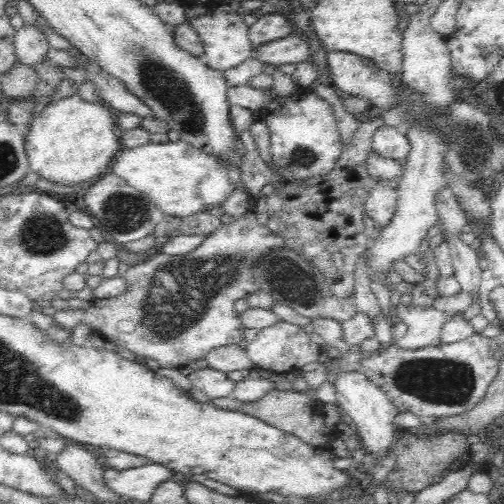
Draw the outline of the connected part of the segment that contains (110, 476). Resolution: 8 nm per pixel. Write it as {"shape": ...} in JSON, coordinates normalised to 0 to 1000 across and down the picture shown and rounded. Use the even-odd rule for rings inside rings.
{"shape":[[[294,917],[288,925],[246,935],[210,933],[202,954],[234,986],[266,996],[294,996],[306,968],[343,944],[345,938],[333,929]]]}

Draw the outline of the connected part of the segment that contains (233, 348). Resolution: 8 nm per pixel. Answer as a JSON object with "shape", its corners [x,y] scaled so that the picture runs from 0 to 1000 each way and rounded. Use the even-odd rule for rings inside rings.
{"shape":[[[466,683],[419,694],[407,714],[419,732],[464,746],[470,746],[472,736],[484,734],[484,730],[504,728],[490,698]]]}

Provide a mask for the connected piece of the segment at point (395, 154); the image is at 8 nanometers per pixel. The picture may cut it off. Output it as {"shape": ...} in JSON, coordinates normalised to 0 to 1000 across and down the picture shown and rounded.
{"shape":[[[754,248],[750,258],[738,266],[734,282],[736,298],[742,304],[794,325],[806,321],[813,288],[810,272],[792,252]]]}

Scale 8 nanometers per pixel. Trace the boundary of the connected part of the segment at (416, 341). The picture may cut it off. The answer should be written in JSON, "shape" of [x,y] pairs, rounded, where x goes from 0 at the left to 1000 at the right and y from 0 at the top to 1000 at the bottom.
{"shape":[[[792,607],[786,633],[808,645],[802,667],[788,671],[782,683],[802,696],[823,696],[857,687],[873,671],[877,643],[891,619],[867,617],[861,609]]]}

